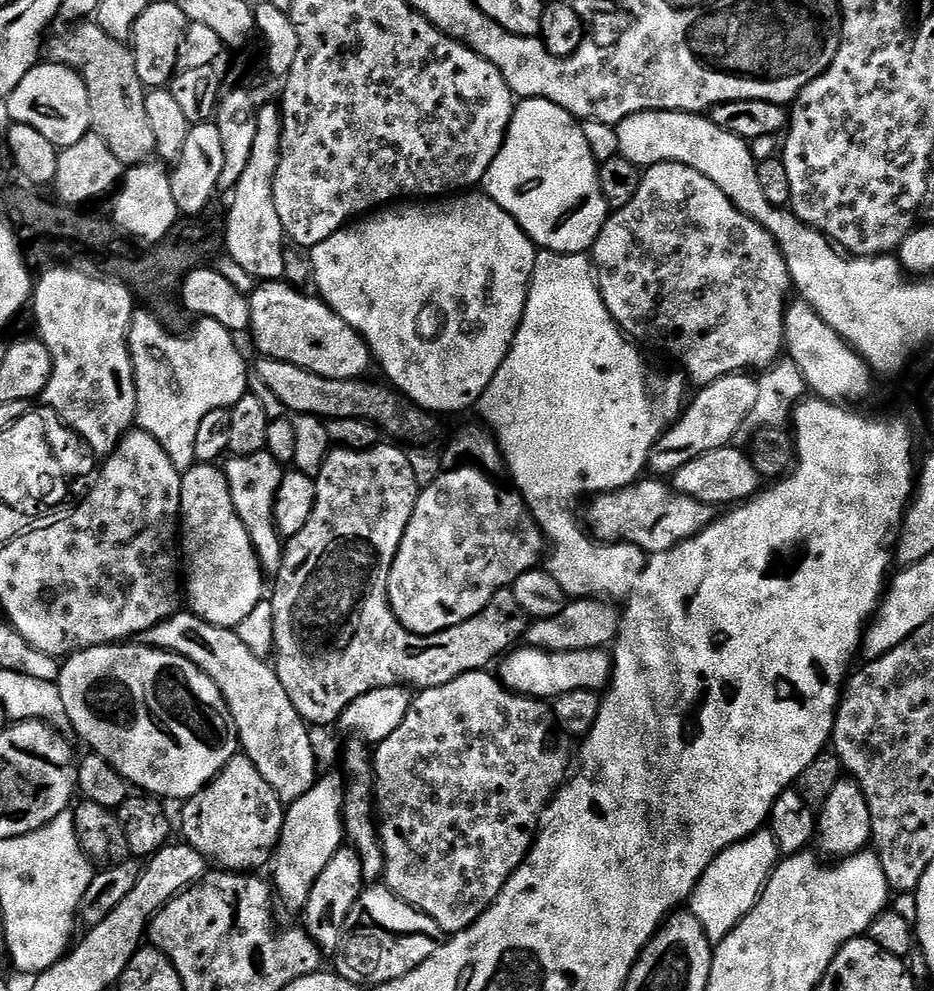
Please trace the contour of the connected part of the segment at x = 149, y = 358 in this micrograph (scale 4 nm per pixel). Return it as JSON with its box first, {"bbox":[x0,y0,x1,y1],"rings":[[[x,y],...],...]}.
{"bbox":[128,310,250,474],"rings":[[[136,310],[132,313],[132,325],[128,328],[128,352],[132,355],[136,383],[136,424],[139,431],[150,434],[150,438],[162,446],[181,474],[197,463],[194,437],[198,434],[202,418],[206,418],[210,410],[231,409],[243,396],[249,395],[250,364],[244,361],[236,340],[234,333],[222,326],[222,322],[200,318],[187,334],[173,334],[166,332],[151,312]]]}

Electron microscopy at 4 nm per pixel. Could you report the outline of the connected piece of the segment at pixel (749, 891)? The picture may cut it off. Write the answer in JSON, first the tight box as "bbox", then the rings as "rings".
{"bbox":[690,830,778,946],"rings":[[[761,830],[722,850],[718,858],[702,874],[698,886],[692,892],[690,910],[698,922],[702,922],[702,930],[706,930],[706,938],[714,946],[726,938],[750,914],[750,910],[764,893],[764,888],[776,869],[778,853],[771,831]]]}

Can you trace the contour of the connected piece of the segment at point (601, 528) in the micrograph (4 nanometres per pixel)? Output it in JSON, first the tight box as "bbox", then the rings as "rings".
{"bbox":[586,479,718,554],"rings":[[[641,479],[629,488],[601,492],[591,497],[586,524],[596,540],[610,544],[633,544],[647,554],[665,552],[694,538],[717,519],[718,512],[713,505],[677,492],[671,483],[663,479],[648,479]]]}

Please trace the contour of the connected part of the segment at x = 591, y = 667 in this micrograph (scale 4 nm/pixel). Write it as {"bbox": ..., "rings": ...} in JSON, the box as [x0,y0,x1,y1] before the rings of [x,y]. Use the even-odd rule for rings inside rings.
{"bbox":[498,646,612,701],"rings":[[[520,646],[499,661],[498,679],[517,696],[530,696],[547,701],[574,690],[599,693],[612,679],[612,657],[605,649],[587,648],[577,652],[543,652],[540,648]],[[549,696],[549,697],[548,697]]]}

